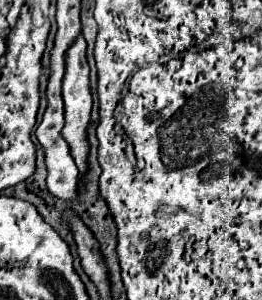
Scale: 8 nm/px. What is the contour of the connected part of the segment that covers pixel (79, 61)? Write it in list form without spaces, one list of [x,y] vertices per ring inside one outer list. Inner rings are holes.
[[[79,35],[75,39],[75,43],[65,53],[65,75],[63,75],[63,101],[65,101],[63,137],[71,145],[71,153],[75,157],[75,163],[77,163],[81,175],[87,171],[85,157],[87,157],[89,145],[85,141],[85,137],[87,137],[85,129],[87,129],[87,123],[89,123],[89,117],[91,117],[91,105],[93,105],[91,93],[89,93],[89,63],[87,63],[87,57],[85,57],[85,49],[87,49],[87,43],[85,43],[83,35]]]

